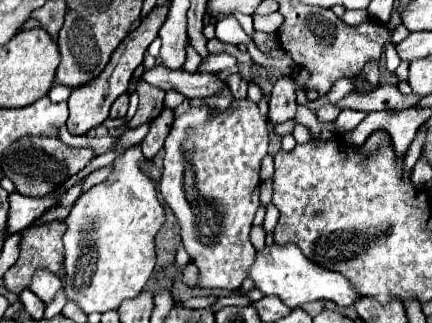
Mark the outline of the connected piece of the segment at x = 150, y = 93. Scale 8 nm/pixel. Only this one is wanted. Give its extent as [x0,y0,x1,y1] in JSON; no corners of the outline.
[127,82,164,129]

